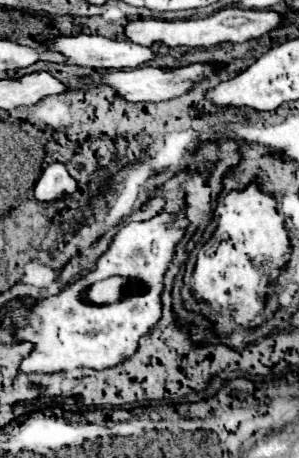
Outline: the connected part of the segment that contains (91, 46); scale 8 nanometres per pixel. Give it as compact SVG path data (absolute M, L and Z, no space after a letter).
M58 36L58 38L52 38L44 44L44 48L50 48L50 50L58 50L62 54L66 54L66 58L70 58L70 64L76 64L76 66L88 66L88 68L94 68L94 70L126 70L126 68L138 68L146 62L150 62L154 56L156 56L156 48L160 48L162 42L154 42L150 46L140 46L140 44L134 44L130 40L110 40L110 38L102 38L102 36Z

